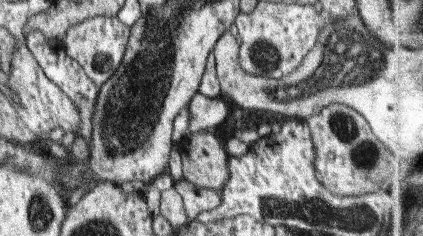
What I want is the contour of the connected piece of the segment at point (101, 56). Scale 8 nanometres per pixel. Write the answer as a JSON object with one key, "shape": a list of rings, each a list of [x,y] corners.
{"shape":[[[94,17],[68,27],[60,42],[67,55],[84,69],[94,84],[101,87],[121,65],[130,33],[131,28],[117,17]]]}

